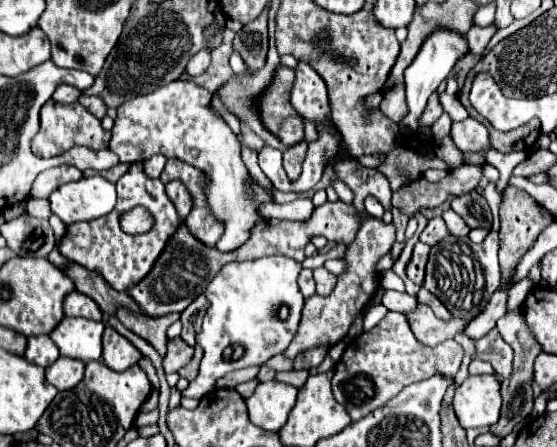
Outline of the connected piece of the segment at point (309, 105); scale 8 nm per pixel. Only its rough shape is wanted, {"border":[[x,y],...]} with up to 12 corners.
{"border":[[298,63],[292,107],[312,123],[330,109],[326,83]]}

